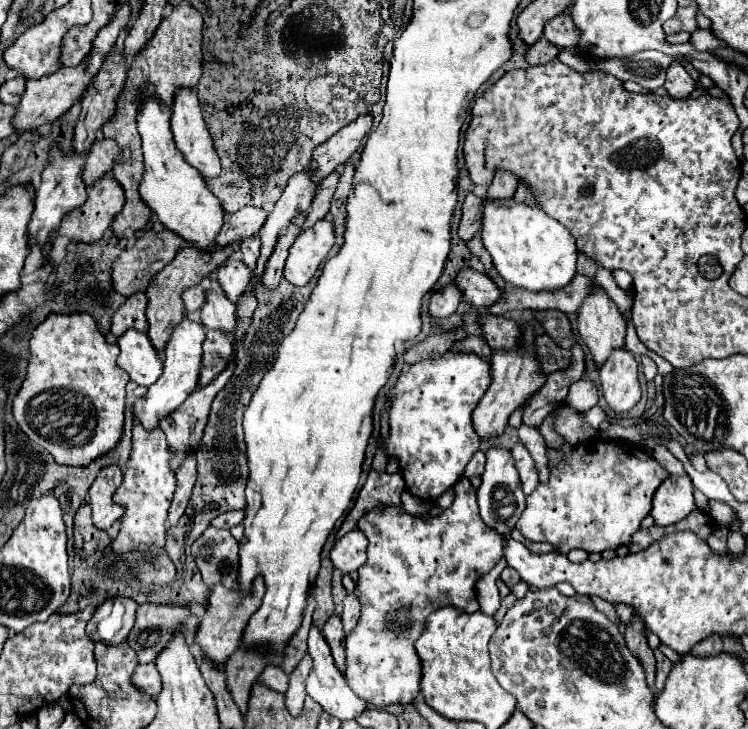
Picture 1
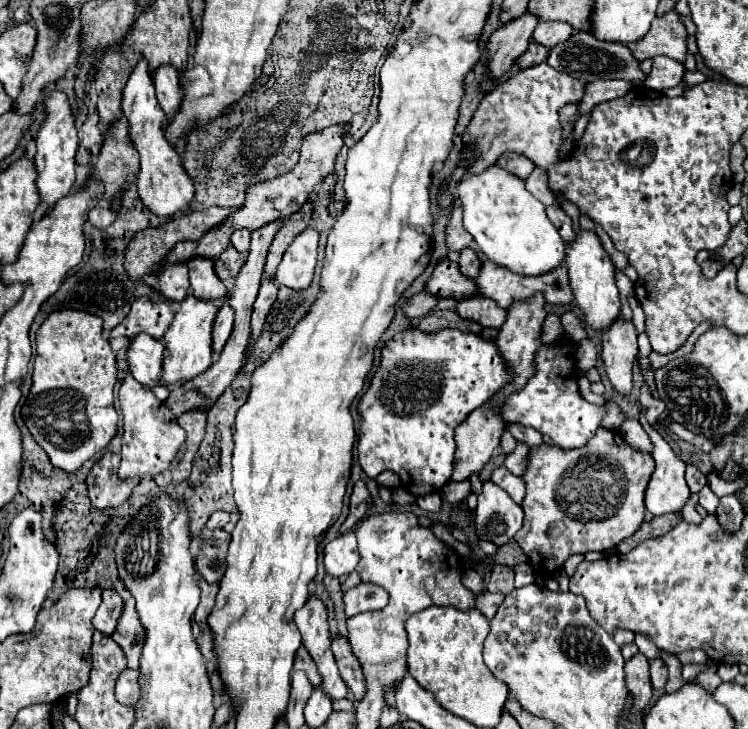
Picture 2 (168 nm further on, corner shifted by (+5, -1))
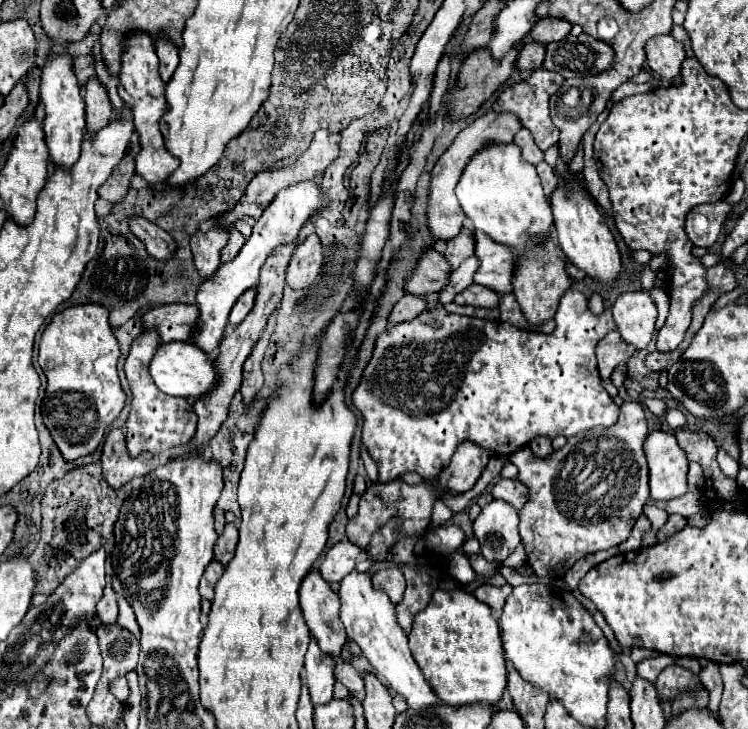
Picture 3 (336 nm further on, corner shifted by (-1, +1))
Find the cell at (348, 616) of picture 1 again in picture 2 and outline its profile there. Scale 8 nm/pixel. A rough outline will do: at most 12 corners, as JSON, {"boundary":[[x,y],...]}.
{"boundary":[[374,583],[344,593],[346,615],[386,607],[388,593]]}

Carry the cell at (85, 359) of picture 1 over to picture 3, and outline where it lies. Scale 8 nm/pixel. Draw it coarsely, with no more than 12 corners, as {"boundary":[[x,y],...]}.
{"boundary":[[98,303],[44,329],[42,419],[66,461],[124,409],[120,345]]}

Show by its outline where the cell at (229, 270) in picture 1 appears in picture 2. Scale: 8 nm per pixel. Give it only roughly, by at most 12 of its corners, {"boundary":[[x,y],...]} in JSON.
{"boundary":[[232,245],[216,259],[216,273],[228,283],[244,265]]}

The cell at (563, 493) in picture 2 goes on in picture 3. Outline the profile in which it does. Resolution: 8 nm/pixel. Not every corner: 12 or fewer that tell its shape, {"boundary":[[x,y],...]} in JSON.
{"boundary":[[642,407],[538,459],[526,563],[562,579],[628,539],[650,499]]}

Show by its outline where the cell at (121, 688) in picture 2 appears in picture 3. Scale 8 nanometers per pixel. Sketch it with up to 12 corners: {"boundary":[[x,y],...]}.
{"boundary":[[126,677],[114,679],[110,691],[120,703],[130,695]]}

